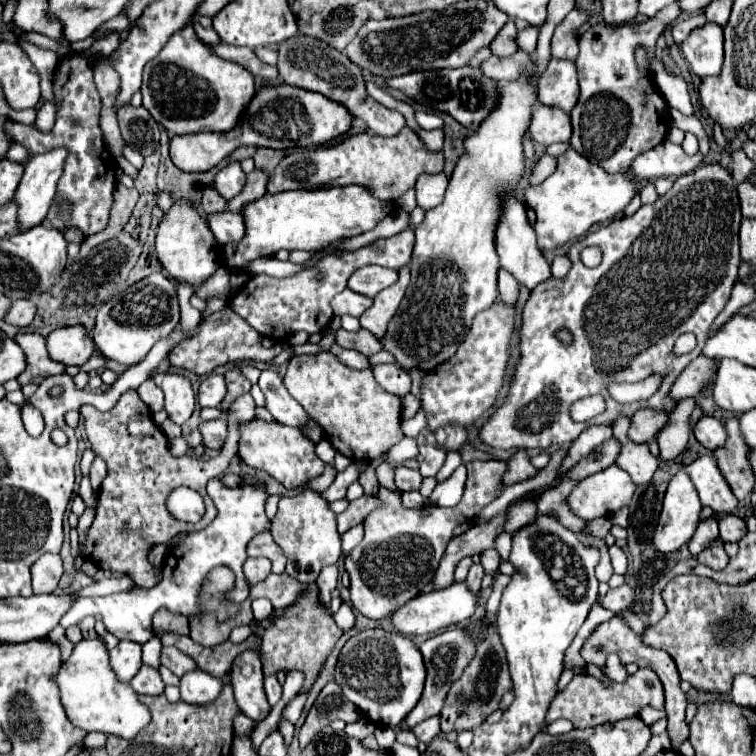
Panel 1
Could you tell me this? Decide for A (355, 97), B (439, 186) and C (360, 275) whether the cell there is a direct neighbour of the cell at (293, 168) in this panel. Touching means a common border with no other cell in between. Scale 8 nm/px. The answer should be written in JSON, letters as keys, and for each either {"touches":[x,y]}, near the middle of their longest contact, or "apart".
{"A":{"touches":[385,135]},"B":{"touches":[425,173]},"C":"apart"}

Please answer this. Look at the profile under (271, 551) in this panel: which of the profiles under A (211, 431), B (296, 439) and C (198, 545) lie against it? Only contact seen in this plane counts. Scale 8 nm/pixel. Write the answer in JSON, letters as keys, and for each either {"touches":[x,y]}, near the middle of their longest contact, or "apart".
{"A":"apart","B":"apart","C":{"touches":[251,538]}}

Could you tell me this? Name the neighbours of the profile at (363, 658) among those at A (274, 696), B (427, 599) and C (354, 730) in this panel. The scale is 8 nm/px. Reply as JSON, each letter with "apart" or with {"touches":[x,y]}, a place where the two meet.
{"A":"apart","B":{"touches":[402,634]},"C":{"touches":[367,716]}}

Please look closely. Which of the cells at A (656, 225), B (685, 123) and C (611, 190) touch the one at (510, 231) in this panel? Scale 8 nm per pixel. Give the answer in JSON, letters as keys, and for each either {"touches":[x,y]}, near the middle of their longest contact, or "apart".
{"A":{"touches":[542,282]},"B":"apart","C":{"touches":[533,228]}}

